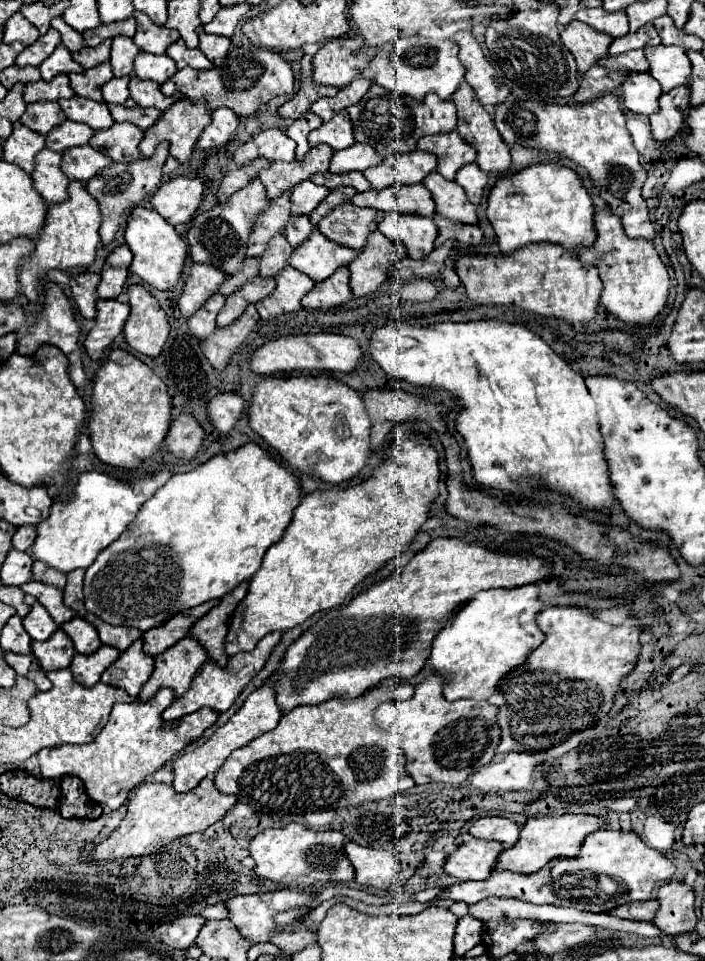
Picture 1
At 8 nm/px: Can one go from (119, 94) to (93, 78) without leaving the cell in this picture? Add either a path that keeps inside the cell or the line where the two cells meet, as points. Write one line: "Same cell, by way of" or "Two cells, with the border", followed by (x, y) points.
Two cells, with the border (103, 102), (102, 87), (108, 81), (111, 81), (112, 77), (115, 76)

